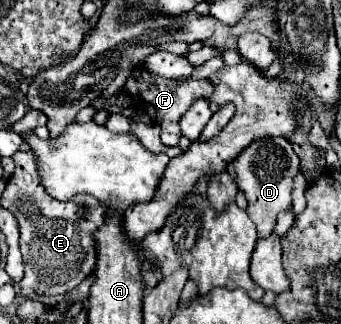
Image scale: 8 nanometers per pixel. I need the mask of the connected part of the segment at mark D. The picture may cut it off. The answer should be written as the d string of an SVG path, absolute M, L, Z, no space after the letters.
M264 138L252 142L232 164L226 168L228 174L236 180L240 192L244 192L248 200L248 216L256 224L258 236L268 238L274 232L276 220L280 212L292 208L292 190L294 190L294 176L300 172L300 158L292 150L286 138Z

